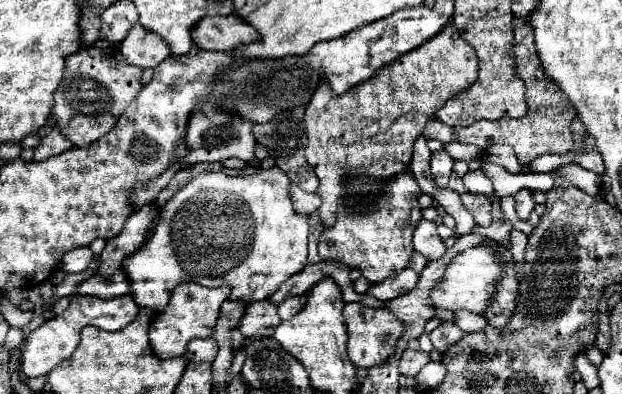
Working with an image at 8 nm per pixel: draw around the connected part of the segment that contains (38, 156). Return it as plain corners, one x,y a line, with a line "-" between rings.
54,127
46,137
42,137
40,145
34,149
34,161
42,161
42,159
48,159
48,157
52,157
52,155
60,155
60,153
68,151
70,147
74,147
72,141
68,141
68,139
60,133
60,129

